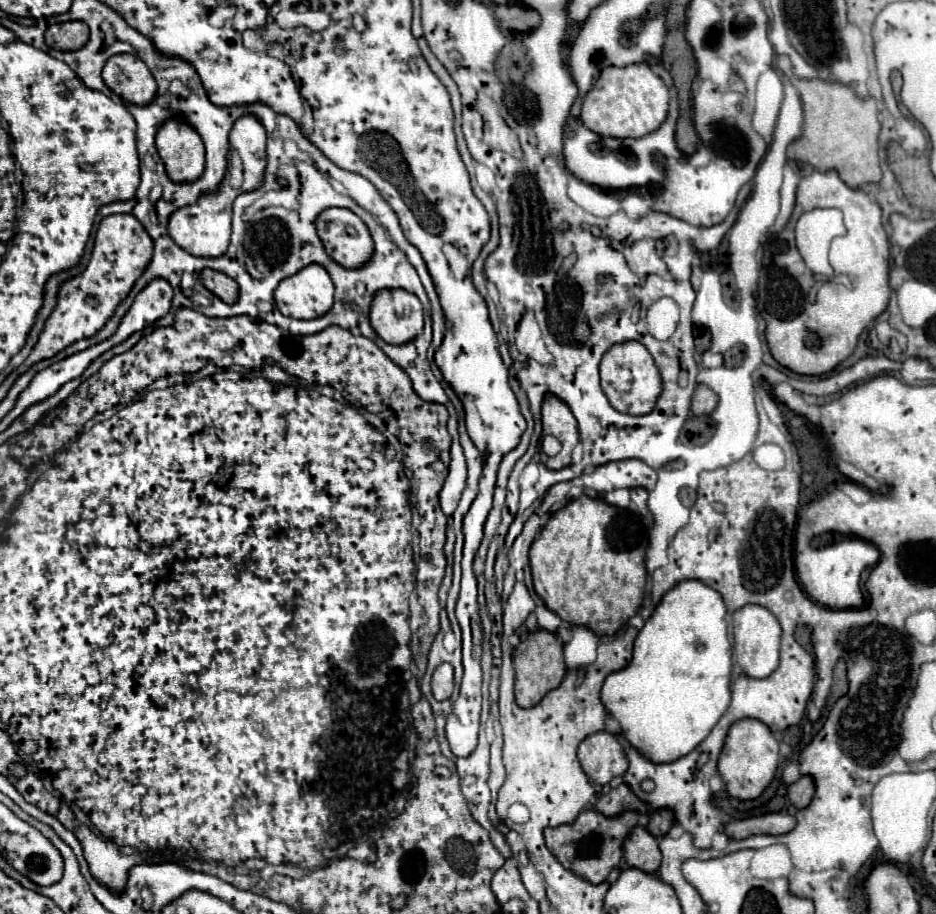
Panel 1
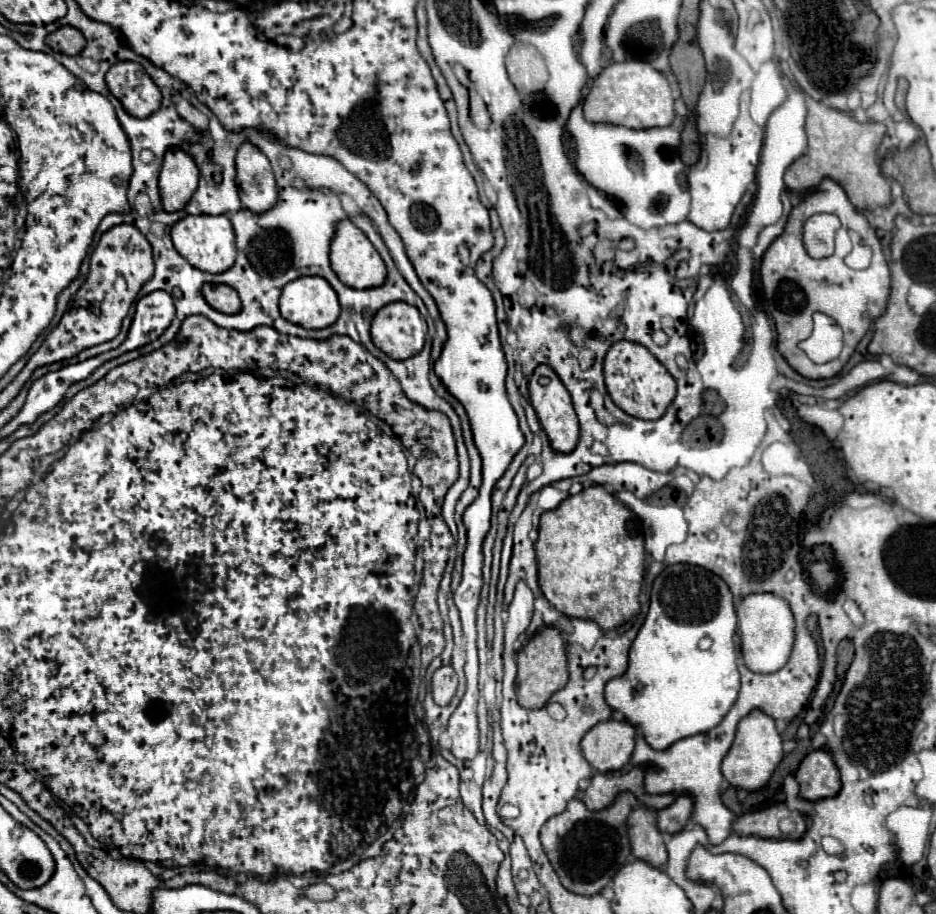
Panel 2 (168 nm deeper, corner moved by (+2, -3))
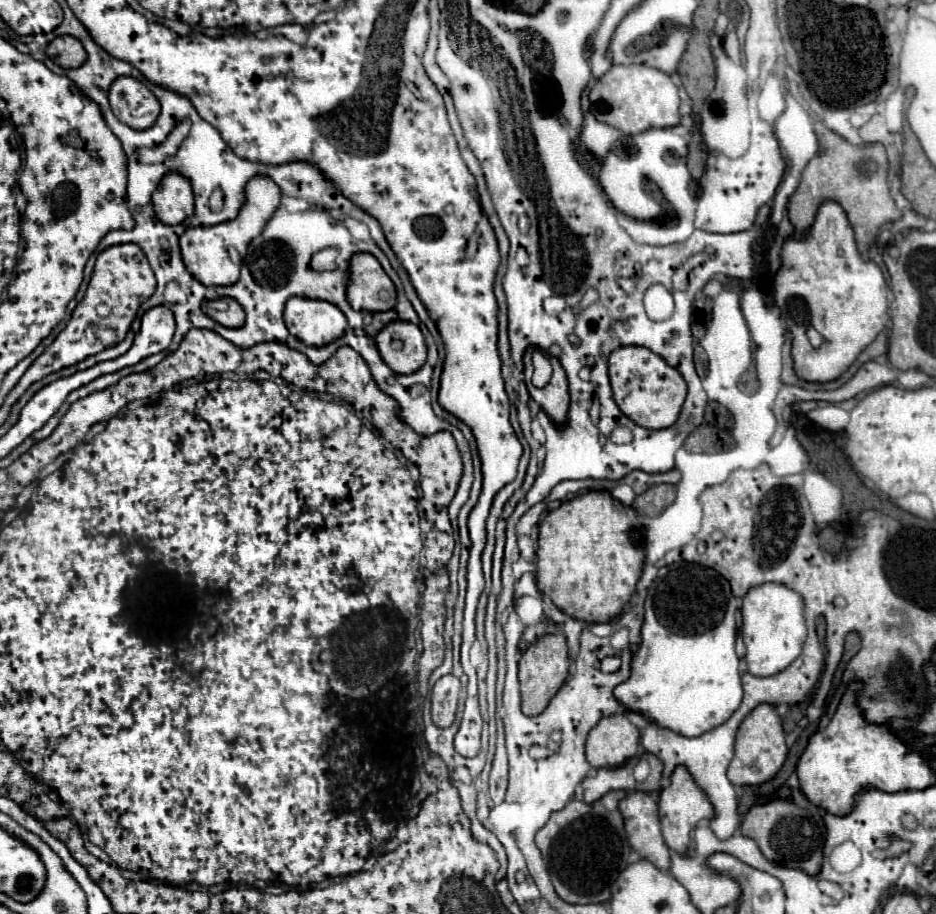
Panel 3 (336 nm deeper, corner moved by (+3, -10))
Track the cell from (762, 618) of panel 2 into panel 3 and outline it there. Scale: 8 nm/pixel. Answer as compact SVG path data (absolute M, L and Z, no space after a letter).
M765 583L765 585L753 587L743 597L741 619L743 619L741 623L743 641L747 647L745 661L747 661L747 671L751 675L755 677L777 675L801 655L807 629L803 619L803 599L799 593L779 583Z

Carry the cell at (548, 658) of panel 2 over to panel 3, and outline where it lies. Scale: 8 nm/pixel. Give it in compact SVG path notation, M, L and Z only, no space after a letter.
M563 633L543 635L523 653L519 661L519 683L521 683L521 709L525 715L539 715L549 705L553 695L561 689L569 673L569 655Z

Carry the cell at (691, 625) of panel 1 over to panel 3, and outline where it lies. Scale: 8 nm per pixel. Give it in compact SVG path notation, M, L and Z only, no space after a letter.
M673 563L661 567L653 579L645 599L645 623L641 629L641 645L631 661L631 675L613 689L615 699L629 711L639 711L651 723L677 731L685 737L697 737L721 723L741 705L743 689L739 677L739 659L735 655L737 633L737 597L729 589L729 581L717 571L697 563Z

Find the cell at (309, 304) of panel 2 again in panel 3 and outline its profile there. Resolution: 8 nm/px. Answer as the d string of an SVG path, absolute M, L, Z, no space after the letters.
M291 297L285 305L283 319L291 335L313 347L339 339L347 327L341 309L321 299Z

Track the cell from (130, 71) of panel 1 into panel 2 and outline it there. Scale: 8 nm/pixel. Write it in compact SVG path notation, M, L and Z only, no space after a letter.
M134 62L114 64L106 74L110 92L122 102L124 110L134 118L148 118L162 104L158 86L146 76L146 70Z

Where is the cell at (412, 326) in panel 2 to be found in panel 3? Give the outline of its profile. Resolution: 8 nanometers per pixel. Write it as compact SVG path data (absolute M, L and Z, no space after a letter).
M393 321L377 333L377 349L381 359L395 371L409 375L427 359L427 345L421 329L415 323Z

